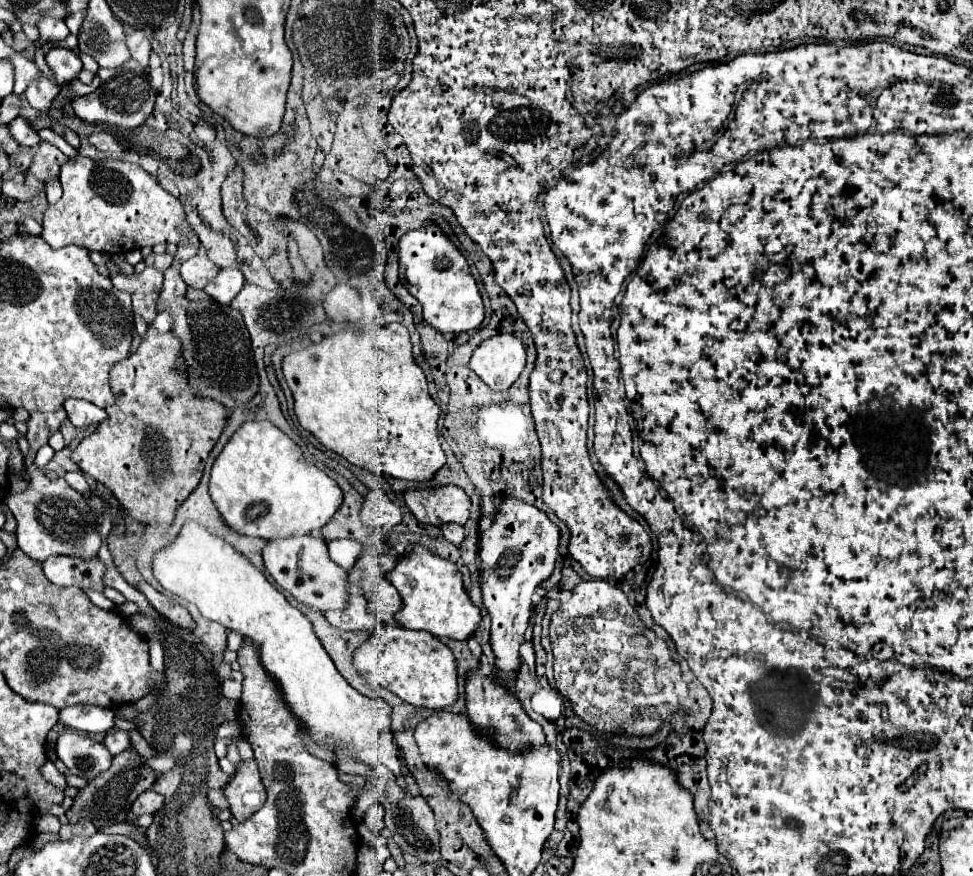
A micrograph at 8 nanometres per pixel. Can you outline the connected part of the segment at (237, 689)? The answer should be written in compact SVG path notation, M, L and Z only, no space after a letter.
M226 679L222 683L222 695L226 699L232 699L232 701L240 701L240 695L242 695L242 683L240 681L234 681L234 679Z

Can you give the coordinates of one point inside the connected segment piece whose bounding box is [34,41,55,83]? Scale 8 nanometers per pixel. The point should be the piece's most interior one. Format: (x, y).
(39, 59)

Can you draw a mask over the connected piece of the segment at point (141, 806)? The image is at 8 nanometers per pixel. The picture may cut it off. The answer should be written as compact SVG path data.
M148 789L144 791L132 805L132 813L134 815L142 815L142 813L150 813L154 815L156 811L160 811L164 805L164 797L158 795L154 789Z

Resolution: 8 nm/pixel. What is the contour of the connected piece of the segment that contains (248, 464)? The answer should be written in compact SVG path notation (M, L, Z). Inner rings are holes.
M246 421L224 445L212 465L210 497L234 531L264 539L318 535L342 505L336 481L306 461L302 449L270 421Z

